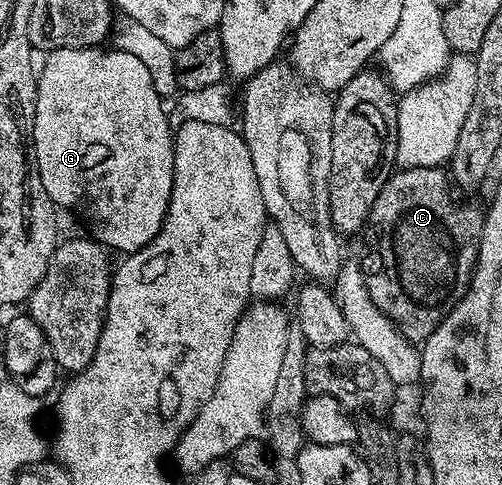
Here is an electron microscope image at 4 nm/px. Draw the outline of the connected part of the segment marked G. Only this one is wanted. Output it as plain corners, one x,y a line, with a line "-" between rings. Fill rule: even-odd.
79,46
78,48
58,48
47,51
44,67
39,67
36,79
36,111
33,118
31,138
32,153
36,160
37,170
42,176
42,188
46,188
46,196
57,207
65,206
68,210
77,210
92,225
91,237
109,251
121,250
121,255
133,254
135,250
146,248
164,223
166,208
170,204
172,185
174,184
174,130
168,127
168,114
164,111
162,96
154,88
154,80
150,80
150,72
146,64
138,60
138,56
130,56
130,52
115,48
97,48
95,46

